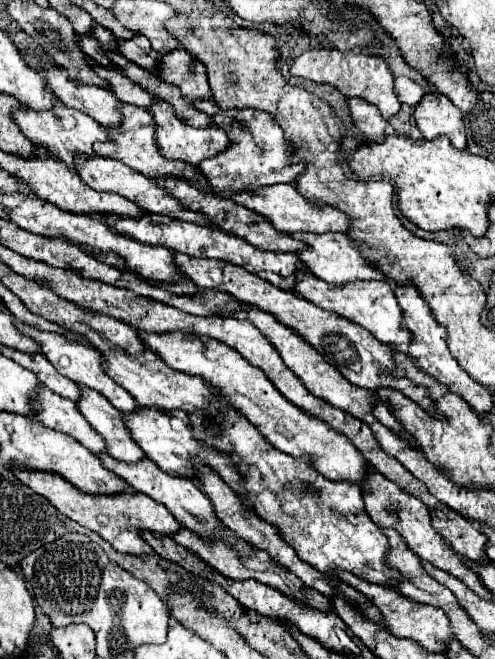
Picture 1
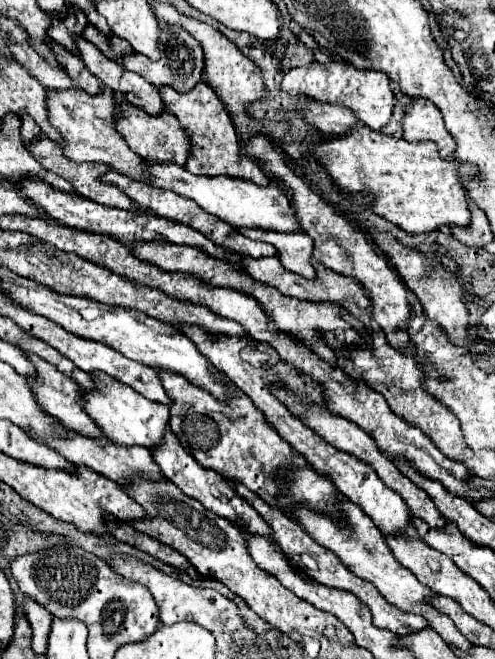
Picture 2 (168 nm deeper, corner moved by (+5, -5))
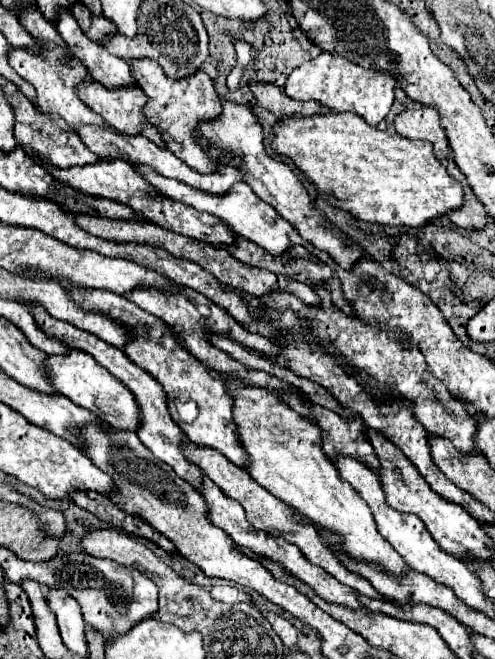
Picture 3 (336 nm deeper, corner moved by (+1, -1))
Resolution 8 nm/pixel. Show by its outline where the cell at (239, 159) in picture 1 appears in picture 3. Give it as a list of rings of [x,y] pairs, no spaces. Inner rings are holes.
[[[132,59],[130,67],[132,67],[132,75],[136,75],[136,85],[148,97],[148,107],[144,107],[144,115],[148,115],[148,123],[156,125],[160,135],[164,135],[166,147],[176,157],[180,157],[188,167],[200,173],[216,171],[218,163],[212,161],[204,153],[204,149],[194,141],[198,123],[204,119],[214,119],[222,111],[220,97],[212,85],[212,79],[202,71],[196,71],[194,75],[188,75],[182,79],[170,79],[164,75],[160,65],[152,59]]]

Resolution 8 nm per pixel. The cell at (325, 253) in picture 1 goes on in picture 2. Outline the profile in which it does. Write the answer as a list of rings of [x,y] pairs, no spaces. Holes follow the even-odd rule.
[[[240,229],[250,239],[270,243],[278,249],[278,259],[280,263],[288,269],[294,271],[306,279],[316,277],[314,269],[314,257],[312,257],[312,237],[302,235],[302,233],[276,233],[276,231],[260,231],[260,229]]]

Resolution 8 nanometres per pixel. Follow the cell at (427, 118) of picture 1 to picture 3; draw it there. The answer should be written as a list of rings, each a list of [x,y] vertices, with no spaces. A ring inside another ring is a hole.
[[[432,107],[404,109],[400,115],[396,115],[394,127],[402,137],[416,137],[430,141],[434,145],[436,159],[442,161],[448,157],[448,139],[440,125],[438,111],[432,111]]]

